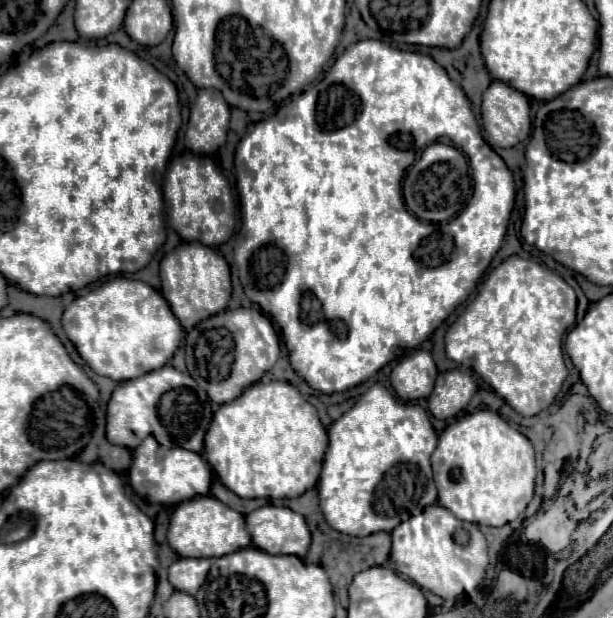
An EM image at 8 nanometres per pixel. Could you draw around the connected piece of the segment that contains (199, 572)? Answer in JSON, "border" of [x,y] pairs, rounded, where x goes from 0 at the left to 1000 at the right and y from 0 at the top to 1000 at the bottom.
{"border":[[[292,903],[276,916],[276,942],[285,955],[318,961],[334,942],[344,906],[338,903]]]}

